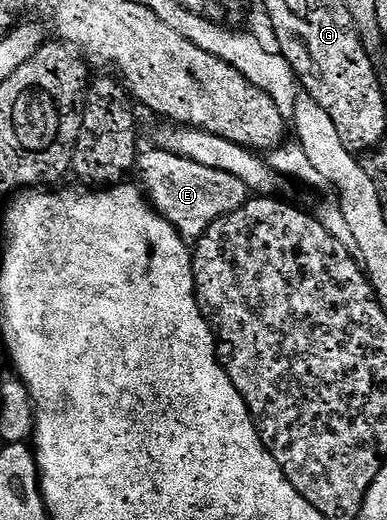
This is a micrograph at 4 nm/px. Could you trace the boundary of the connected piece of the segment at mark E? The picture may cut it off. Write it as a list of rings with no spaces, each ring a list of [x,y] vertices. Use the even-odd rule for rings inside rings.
[[[152,151],[140,153],[136,166],[136,171],[141,172],[140,183],[153,209],[171,222],[186,242],[196,242],[216,220],[239,210],[250,199],[249,188],[243,186],[235,174],[223,174],[223,170],[199,166],[199,162],[191,162],[170,152]]]

